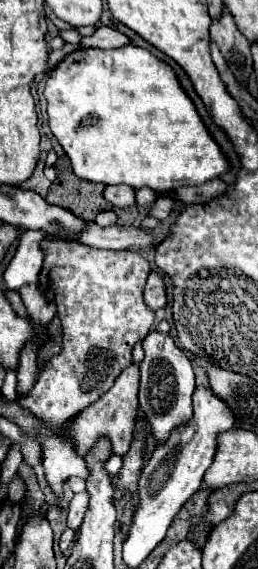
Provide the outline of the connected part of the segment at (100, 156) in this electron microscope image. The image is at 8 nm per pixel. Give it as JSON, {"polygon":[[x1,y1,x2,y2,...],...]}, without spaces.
{"polygon":[[123,46,123,48,113,48,113,50,95,50,95,48,87,48,87,50,77,50,71,56,67,56,57,68,51,70,45,90,43,90,45,98,47,98,47,114,49,114,49,128,53,132,53,136,59,140,59,144,63,146,65,154,71,160,73,172,83,178,83,180,91,180,91,182,101,182,101,184,131,184,135,190,137,188,151,188,155,192,173,192,179,186,195,186,195,184,203,184,207,180,219,178,223,172,229,170,229,162,227,158,221,154,217,142,211,138,211,134,207,132,207,128,203,126,193,102,187,98,187,94,181,90,179,80,175,76,175,72,171,70,169,64,161,62,157,56,153,56,149,50,143,50,139,46]]}

